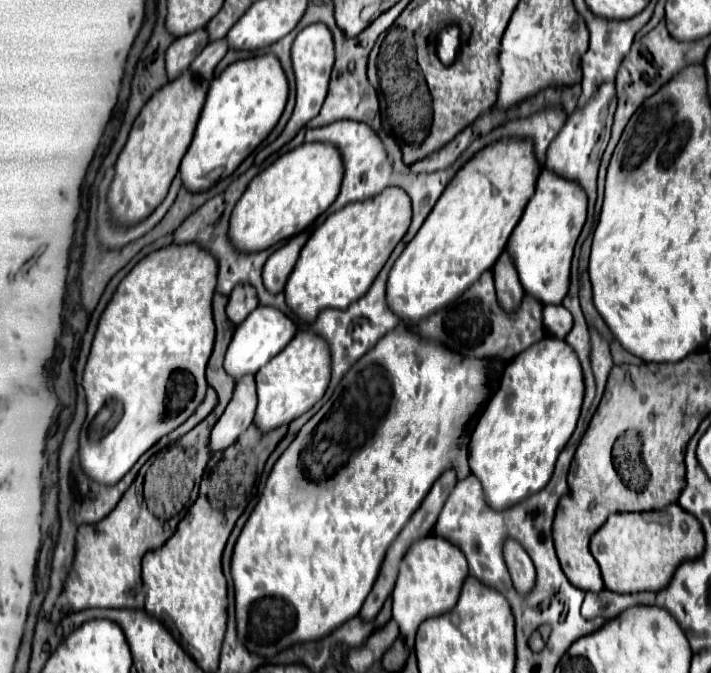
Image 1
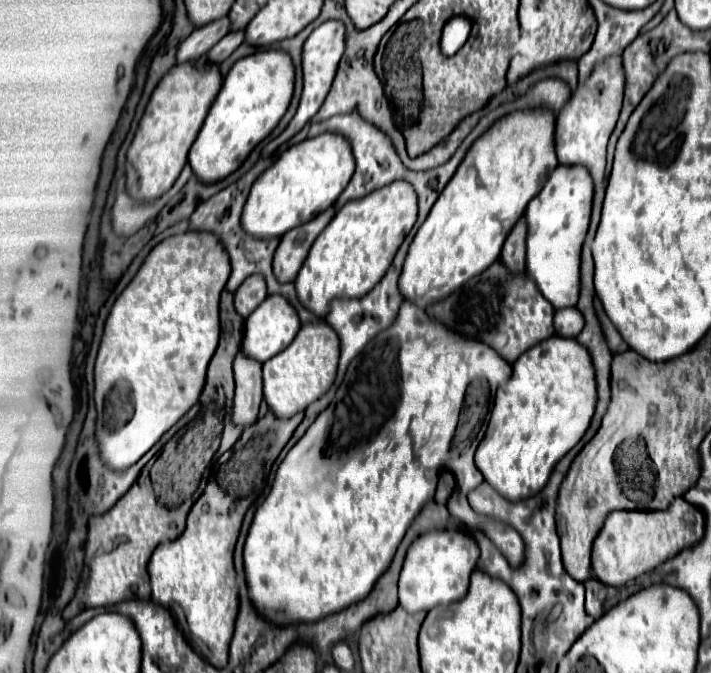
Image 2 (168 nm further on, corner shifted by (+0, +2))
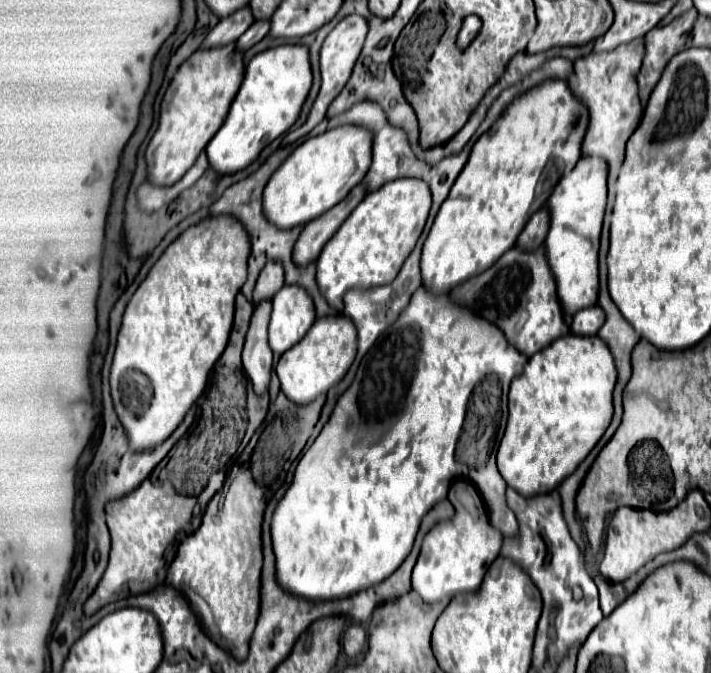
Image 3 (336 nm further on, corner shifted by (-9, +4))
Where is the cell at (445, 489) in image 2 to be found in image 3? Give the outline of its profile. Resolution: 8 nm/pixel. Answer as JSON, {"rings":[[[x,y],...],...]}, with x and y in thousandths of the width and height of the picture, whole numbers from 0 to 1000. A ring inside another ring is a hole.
{"rings":[[[643,713],[632,728],[632,743],[643,755],[640,770],[620,776],[623,788],[609,785],[609,793],[601,793],[592,811],[592,823],[581,844],[578,871],[598,895],[617,895],[623,886],[640,886],[648,880],[668,880],[677,871],[677,862],[688,838],[702,826],[705,817],[705,790],[696,788],[682,770],[682,752],[671,725],[654,713]],[[654,755],[671,755],[671,764]]]}

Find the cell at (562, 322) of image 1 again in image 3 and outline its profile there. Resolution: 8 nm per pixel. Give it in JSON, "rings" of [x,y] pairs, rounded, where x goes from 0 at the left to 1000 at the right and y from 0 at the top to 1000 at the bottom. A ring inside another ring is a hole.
{"rings":[[[842,455],[820,458],[817,464],[812,464],[806,470],[803,493],[806,496],[817,496],[817,499],[834,499],[834,496],[842,493],[848,478],[851,478],[851,464]]]}

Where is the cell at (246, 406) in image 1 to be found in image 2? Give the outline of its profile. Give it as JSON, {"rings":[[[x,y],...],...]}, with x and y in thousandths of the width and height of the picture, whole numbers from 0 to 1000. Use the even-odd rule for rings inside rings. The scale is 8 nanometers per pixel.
{"rings":[[[338,520],[329,535],[329,565],[332,588],[326,624],[332,630],[352,633],[354,627],[360,627],[368,597],[368,541],[357,538]]]}

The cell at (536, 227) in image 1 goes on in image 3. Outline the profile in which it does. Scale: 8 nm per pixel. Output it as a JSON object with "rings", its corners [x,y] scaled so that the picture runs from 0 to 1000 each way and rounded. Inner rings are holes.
{"rings":[[[817,235],[803,256],[797,256],[778,279],[769,309],[775,321],[772,348],[767,354],[767,380],[778,398],[783,416],[783,437],[795,467],[817,458],[828,458],[840,449],[842,407],[840,407],[840,374],[845,333],[854,303],[854,241],[845,235]]]}

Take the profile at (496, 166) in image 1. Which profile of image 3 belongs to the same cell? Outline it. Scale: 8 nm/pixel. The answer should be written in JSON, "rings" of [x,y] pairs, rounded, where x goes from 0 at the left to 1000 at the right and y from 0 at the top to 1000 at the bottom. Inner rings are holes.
{"rings":[[[772,119],[724,146],[702,172],[702,178],[668,211],[662,232],[648,253],[648,262],[643,264],[643,273],[637,273],[632,285],[634,291],[620,303],[620,312],[595,363],[592,413],[595,425],[603,434],[632,434],[637,425],[682,404],[682,398],[691,398],[716,368],[722,368],[744,321],[761,309],[761,303],[752,300],[752,276],[758,270],[758,262],[775,232],[792,229],[797,208],[806,214],[806,196],[812,187],[817,187],[817,166],[820,158],[803,140],[800,128],[789,119]]]}

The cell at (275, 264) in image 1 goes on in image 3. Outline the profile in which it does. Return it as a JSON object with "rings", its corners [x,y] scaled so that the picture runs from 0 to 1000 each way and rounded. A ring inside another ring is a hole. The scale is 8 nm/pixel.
{"rings":[[[502,273],[485,297],[480,297],[474,306],[468,306],[463,315],[457,315],[454,321],[443,324],[440,330],[435,330],[423,351],[418,354],[418,363],[412,366],[412,389],[423,398],[429,398],[429,392],[437,392],[449,383],[457,360],[474,345],[474,339],[482,333],[482,327],[496,315],[496,309],[511,297],[513,291],[513,276]]]}

